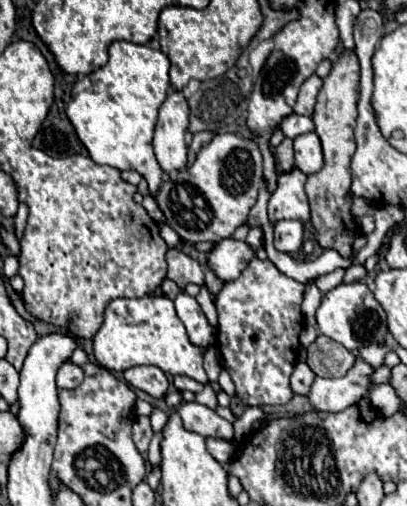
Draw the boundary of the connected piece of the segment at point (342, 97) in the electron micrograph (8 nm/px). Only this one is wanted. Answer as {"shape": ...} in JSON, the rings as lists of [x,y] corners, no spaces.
{"shape":[[[341,53],[333,63],[331,73],[317,95],[317,105],[313,113],[315,131],[323,145],[325,165],[319,173],[307,177],[307,199],[311,205],[311,223],[315,225],[315,239],[323,249],[335,249],[341,257],[349,257],[353,251],[353,241],[363,235],[359,221],[351,213],[351,157],[355,153],[353,127],[357,119],[357,99],[359,99],[359,61],[355,53]]]}

